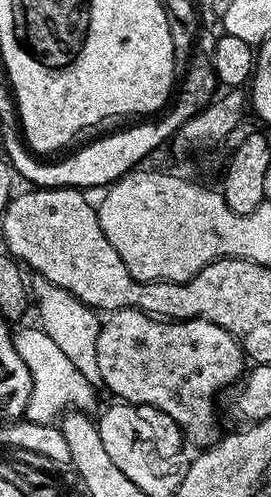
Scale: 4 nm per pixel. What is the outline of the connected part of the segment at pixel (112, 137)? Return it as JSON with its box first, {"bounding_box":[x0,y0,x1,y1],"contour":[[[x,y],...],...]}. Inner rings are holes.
{"bounding_box":[20,51,217,191],"contour":[[[196,51],[192,53],[190,64],[183,74],[182,81],[183,78],[184,86],[181,89],[179,86],[178,96],[175,98],[175,101],[177,100],[176,106],[174,106],[174,101],[171,108],[163,115],[160,115],[165,115],[165,117],[157,116],[155,119],[144,119],[141,120],[144,121],[141,125],[132,125],[129,129],[120,129],[117,133],[110,134],[109,137],[100,137],[97,141],[82,146],[77,153],[72,153],[69,157],[54,162],[53,165],[47,165],[44,162],[47,160],[44,159],[24,161],[21,163],[20,169],[24,172],[25,179],[33,181],[31,184],[36,187],[79,187],[81,190],[88,191],[91,185],[107,187],[124,174],[133,172],[143,162],[140,161],[143,157],[150,156],[164,140],[165,144],[173,138],[190,118],[207,108],[217,96],[216,72],[212,66],[212,58],[207,52],[199,53],[199,51]],[[179,93],[180,98],[178,98]],[[156,119],[157,121],[152,121]]]}

